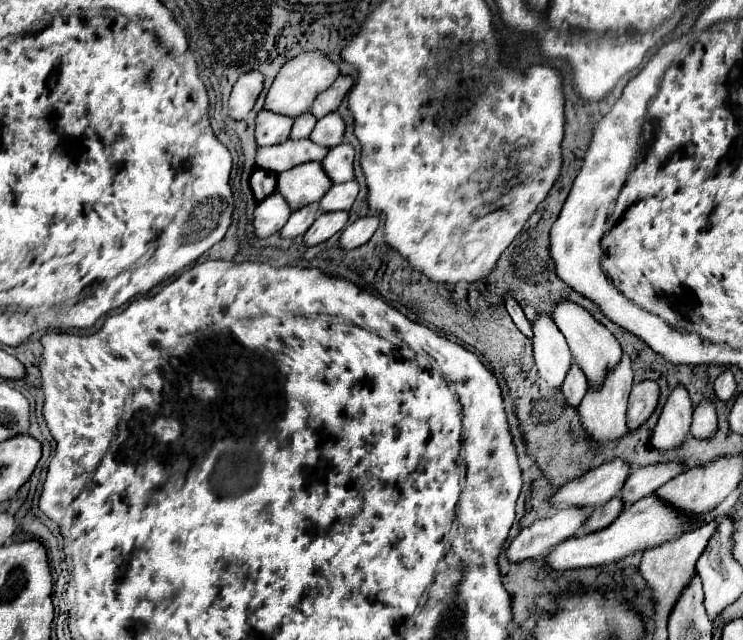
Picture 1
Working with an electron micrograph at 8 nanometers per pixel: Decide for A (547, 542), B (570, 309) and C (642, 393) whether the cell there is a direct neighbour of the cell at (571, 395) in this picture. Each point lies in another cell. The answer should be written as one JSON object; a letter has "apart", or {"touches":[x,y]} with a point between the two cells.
{"A":"apart","B":{"touches":[582,371]},"C":"apart"}

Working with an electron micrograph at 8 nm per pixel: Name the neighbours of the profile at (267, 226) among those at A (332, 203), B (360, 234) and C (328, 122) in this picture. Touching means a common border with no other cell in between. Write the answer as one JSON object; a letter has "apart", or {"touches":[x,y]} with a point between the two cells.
{"A":"apart","B":"apart","C":"apart"}

